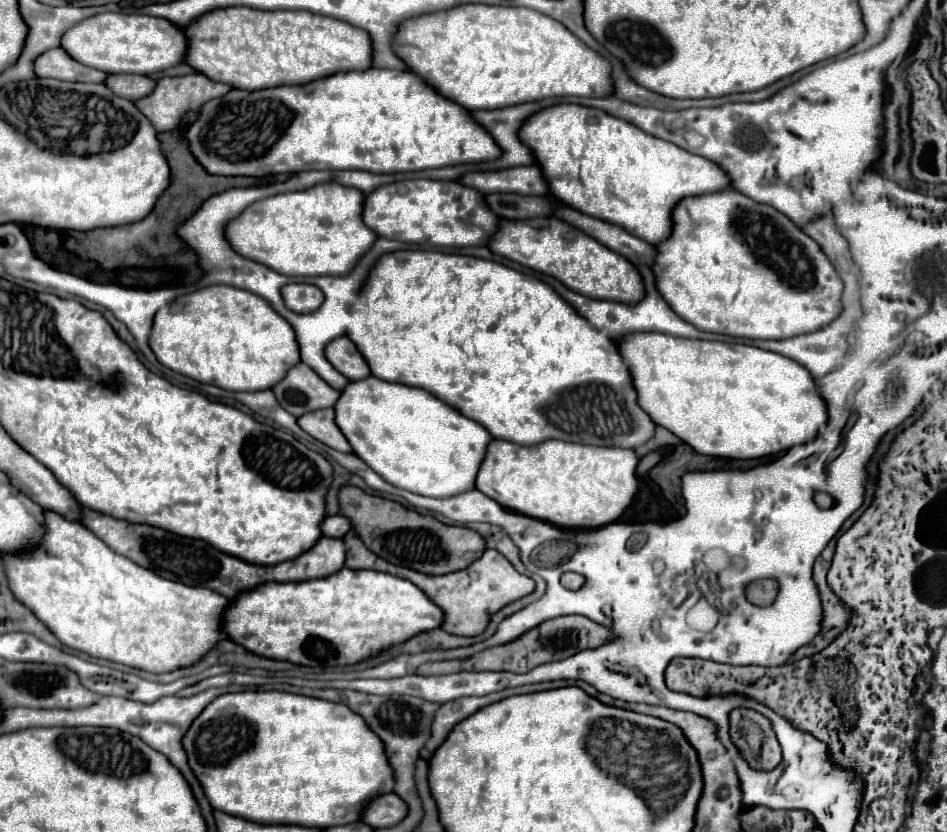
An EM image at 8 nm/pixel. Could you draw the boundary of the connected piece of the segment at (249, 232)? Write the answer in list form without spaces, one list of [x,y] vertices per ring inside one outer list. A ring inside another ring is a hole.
[[[319,183],[317,187],[297,191],[297,193],[281,193],[269,199],[261,199],[249,205],[237,219],[231,219],[225,227],[225,239],[239,253],[257,263],[265,263],[265,267],[291,277],[311,277],[311,275],[345,275],[349,273],[357,259],[373,245],[377,235],[365,227],[361,219],[363,193],[345,187],[339,183]]]

